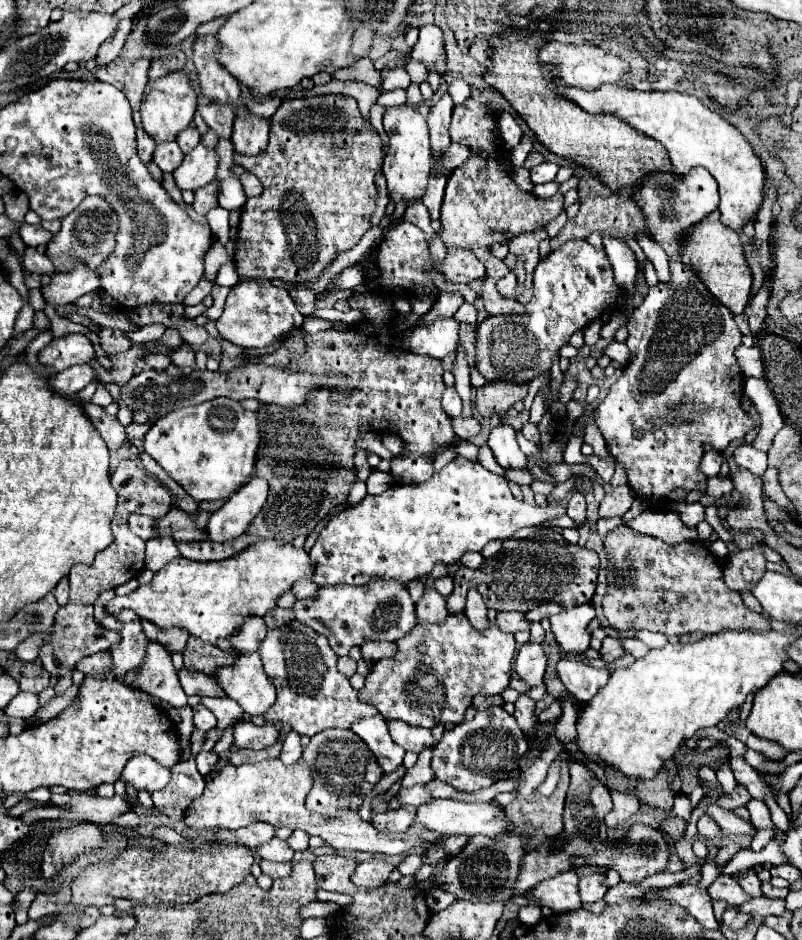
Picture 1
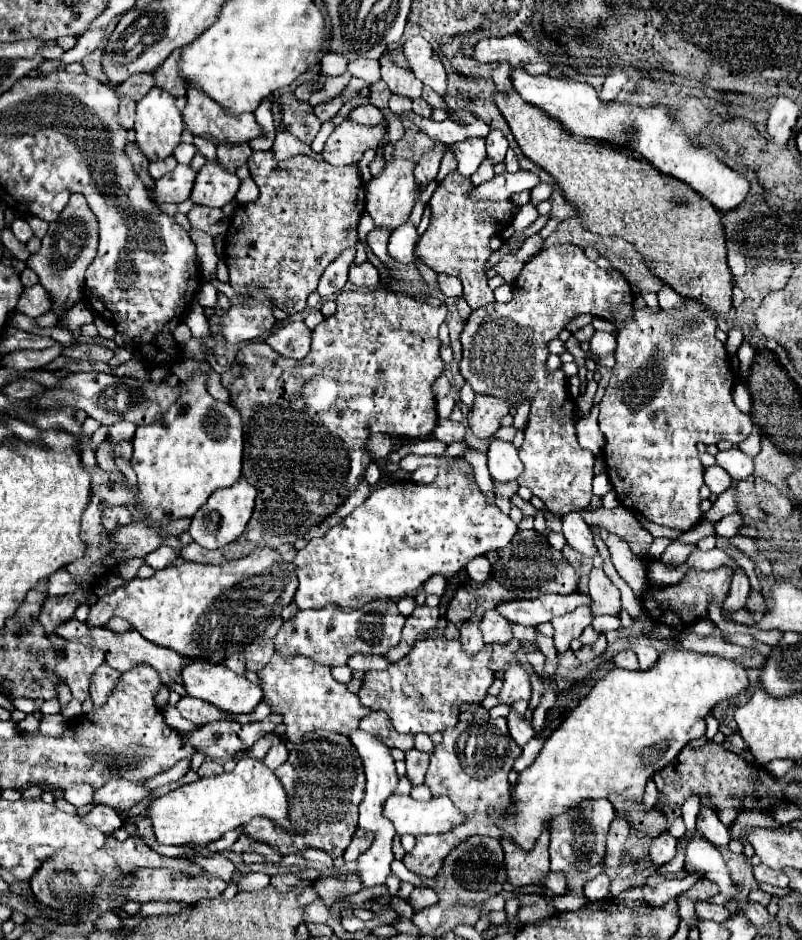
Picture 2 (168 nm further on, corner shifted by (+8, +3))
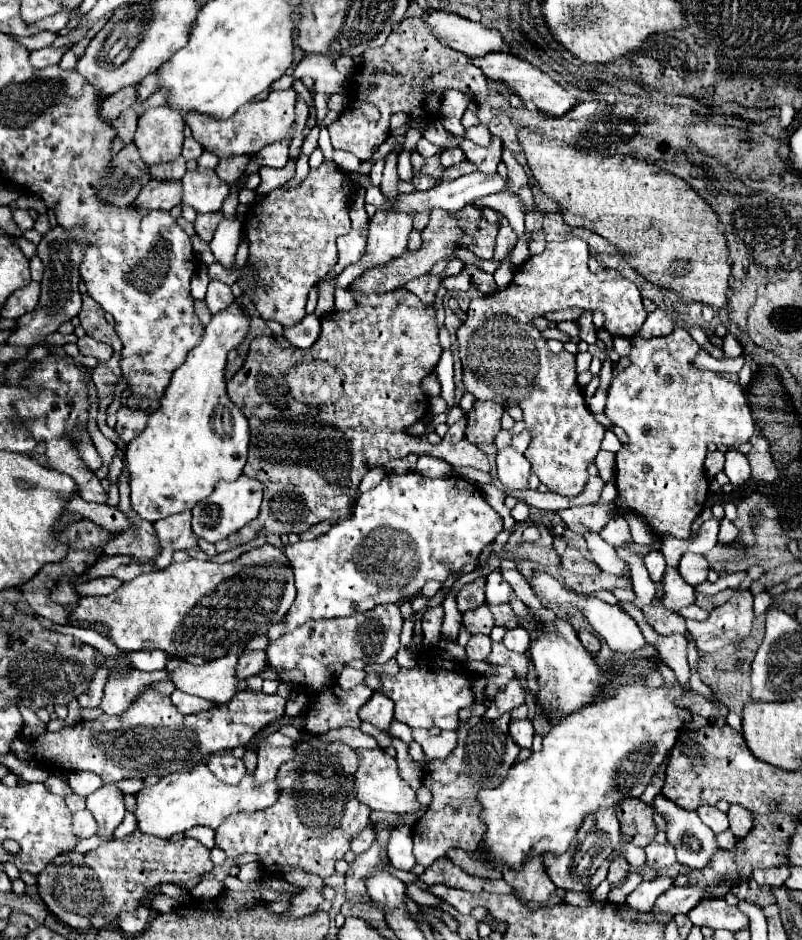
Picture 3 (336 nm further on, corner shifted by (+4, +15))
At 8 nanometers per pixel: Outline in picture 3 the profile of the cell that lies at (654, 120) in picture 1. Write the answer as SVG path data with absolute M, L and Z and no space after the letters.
M503 51L487 53L485 57L471 59L471 65L483 69L483 73L485 73L487 79L503 83L507 87L507 93L513 93L513 95L521 97L523 101L531 101L539 111L543 111L543 113L547 113L551 117L561 117L561 115L565 115L575 105L575 97L569 91L565 91L563 87L559 87L549 75L541 73L531 63L521 61L515 55L511 55L511 53L503 53Z

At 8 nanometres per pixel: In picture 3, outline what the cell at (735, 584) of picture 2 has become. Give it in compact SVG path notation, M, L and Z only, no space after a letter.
M735 591L733 597L711 611L705 621L687 621L687 631L703 653L715 653L729 643L749 637L753 625L751 591Z

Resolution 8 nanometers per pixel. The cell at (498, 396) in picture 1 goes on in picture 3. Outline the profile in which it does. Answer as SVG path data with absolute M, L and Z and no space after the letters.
M475 401L473 409L467 415L467 441L473 445L493 443L495 435L501 431L503 411L505 409L493 401Z

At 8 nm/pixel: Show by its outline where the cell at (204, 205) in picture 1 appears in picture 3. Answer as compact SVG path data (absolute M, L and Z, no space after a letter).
M217 211L217 213L207 213L207 215L197 215L195 219L195 233L205 241L209 243L213 239L213 233L217 229L217 225L223 221L223 213Z

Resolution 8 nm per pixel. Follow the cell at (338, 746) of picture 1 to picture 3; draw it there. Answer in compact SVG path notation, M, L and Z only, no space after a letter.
M315 735L303 737L295 753L295 759L277 773L279 799L263 811L229 817L215 829L215 841L227 857L255 853L269 875L289 873L297 867L329 877L335 873L335 863L349 851L349 843L371 825L371 809L355 799L353 789L357 753L343 743L321 743Z

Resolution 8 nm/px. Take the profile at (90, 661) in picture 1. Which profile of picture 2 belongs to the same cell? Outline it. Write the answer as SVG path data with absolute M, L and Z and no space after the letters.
M107 663L99 665L99 669L95 669L95 673L91 675L91 699L93 699L95 707L101 707L107 701L107 695L115 687L117 679L119 679L119 673L115 669L111 669Z

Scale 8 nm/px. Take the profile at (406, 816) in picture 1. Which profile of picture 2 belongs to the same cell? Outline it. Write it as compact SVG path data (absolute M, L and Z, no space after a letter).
M357 831L351 845L345 849L345 861L355 861L363 851L367 851L367 847L371 847L371 833L365 833L365 831Z

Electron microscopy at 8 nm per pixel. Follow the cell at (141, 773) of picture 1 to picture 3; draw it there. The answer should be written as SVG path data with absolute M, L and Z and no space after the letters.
M103 785L87 797L87 811L93 813L99 829L97 835L103 841L109 841L117 825L123 821L127 809L123 803L123 793L113 785Z

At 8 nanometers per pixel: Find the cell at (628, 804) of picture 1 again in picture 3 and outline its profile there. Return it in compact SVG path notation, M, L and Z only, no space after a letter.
M617 859L617 861L613 861L611 867L609 867L607 881L611 883L611 887L615 887L615 885L619 885L619 883L627 877L627 873L629 873L629 865L627 865L627 861Z

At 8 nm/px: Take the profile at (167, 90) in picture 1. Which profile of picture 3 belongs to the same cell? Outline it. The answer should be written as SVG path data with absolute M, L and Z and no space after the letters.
M155 107L139 117L135 145L145 165L175 161L183 147L183 115L171 107Z

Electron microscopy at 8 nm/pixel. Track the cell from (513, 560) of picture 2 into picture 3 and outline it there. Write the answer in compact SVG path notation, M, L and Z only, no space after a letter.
M479 577L475 579L473 583L469 585L463 585L457 595L455 595L455 601L457 601L457 609L461 613L469 611L469 609L477 609L485 603L483 599L483 591L485 591L485 577Z

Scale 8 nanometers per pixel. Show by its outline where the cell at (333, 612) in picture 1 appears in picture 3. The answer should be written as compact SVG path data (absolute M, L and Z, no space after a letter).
M379 605L365 613L355 613L351 617L329 619L329 621L307 621L299 629L285 633L267 647L267 659L277 669L295 669L299 657L311 655L323 665L349 663L361 659L363 663L385 663L393 659L399 651L399 633L403 619L399 605Z

